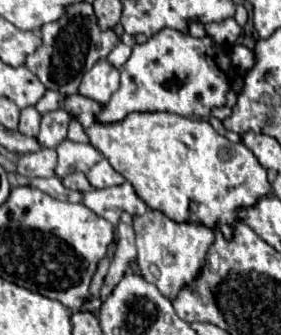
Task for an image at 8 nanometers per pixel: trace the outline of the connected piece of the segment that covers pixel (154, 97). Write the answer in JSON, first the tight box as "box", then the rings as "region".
{"box":[97,29,231,123],"region":[[[161,29],[161,33],[155,33],[147,43],[135,45],[131,57],[127,63],[119,67],[121,73],[121,87],[113,93],[111,101],[103,105],[101,113],[97,115],[99,123],[117,123],[123,121],[129,113],[175,113],[181,117],[191,117],[191,119],[205,119],[209,117],[213,107],[225,105],[225,93],[229,91],[229,79],[227,71],[231,67],[229,51],[223,47],[217,47],[211,37],[203,39],[193,39],[191,35],[185,35],[175,29]]]}

